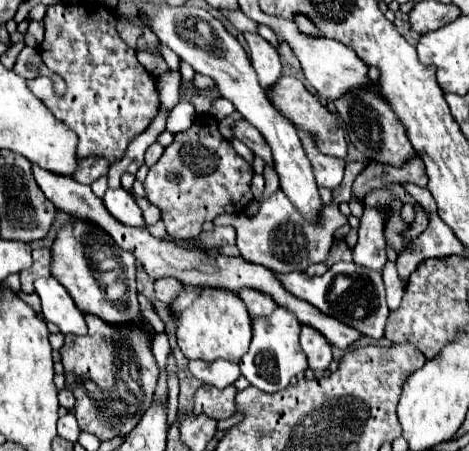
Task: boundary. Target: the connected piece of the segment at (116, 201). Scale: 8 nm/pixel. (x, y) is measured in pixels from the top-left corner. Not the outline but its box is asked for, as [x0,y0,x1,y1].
[103,187,143,227]

